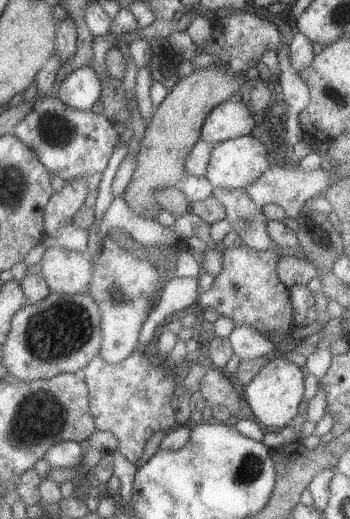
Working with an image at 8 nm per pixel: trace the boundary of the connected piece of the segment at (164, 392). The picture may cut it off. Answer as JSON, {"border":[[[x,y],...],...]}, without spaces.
{"border":[[[131,352],[122,362],[111,365],[96,355],[79,371],[88,389],[89,413],[95,430],[107,430],[117,439],[117,450],[132,464],[140,460],[144,444],[154,432],[165,432],[177,426],[174,411],[170,405],[174,396],[172,367],[167,362],[152,366],[146,356]]]}

